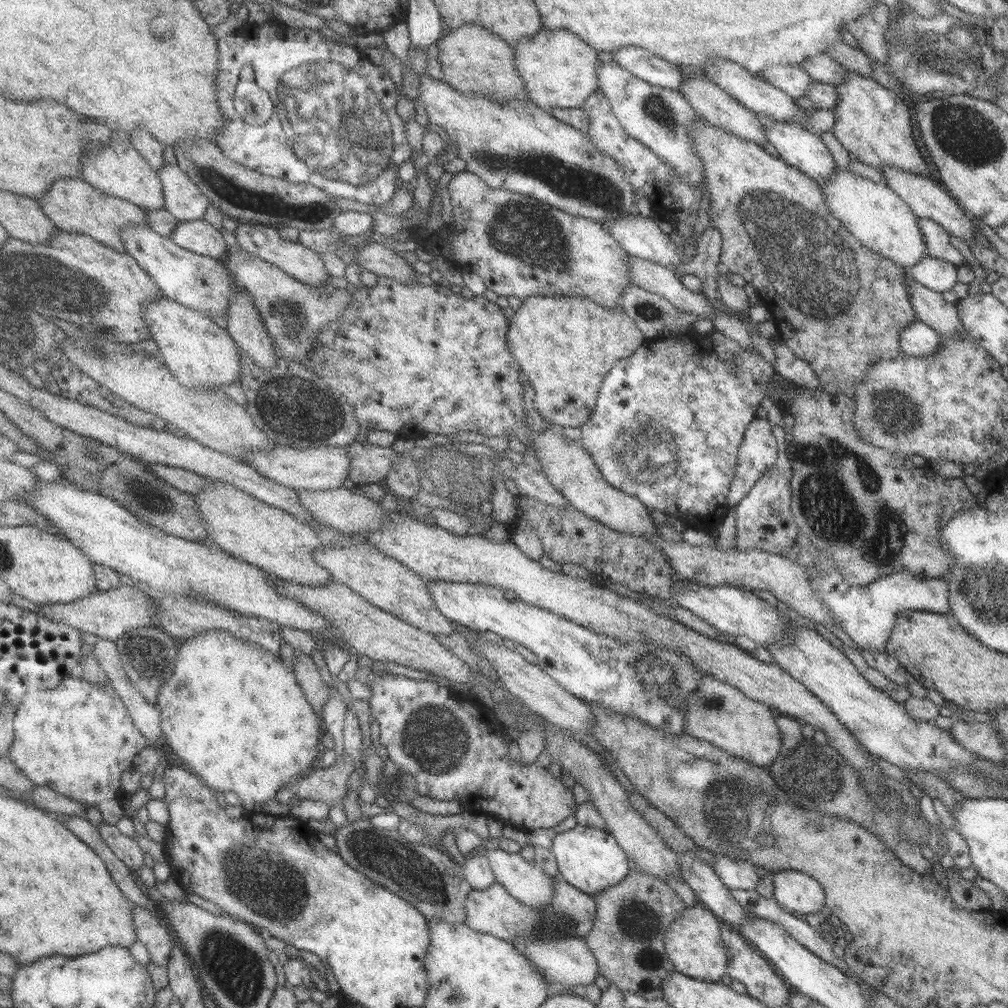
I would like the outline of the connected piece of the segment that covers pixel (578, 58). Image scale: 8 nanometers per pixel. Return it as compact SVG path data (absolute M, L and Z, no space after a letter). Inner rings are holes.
M544 27L535 35L522 37L513 51L515 67L526 87L529 100L540 108L580 108L586 97L600 91L597 79L599 51L573 32Z

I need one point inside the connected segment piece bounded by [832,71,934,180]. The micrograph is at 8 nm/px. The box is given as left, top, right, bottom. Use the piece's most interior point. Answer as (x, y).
(873, 123)

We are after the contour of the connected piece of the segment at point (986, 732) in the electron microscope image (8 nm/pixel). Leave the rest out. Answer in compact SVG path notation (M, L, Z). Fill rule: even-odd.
M955 721L949 728L949 733L960 746L978 754L984 760L996 764L1006 758L1007 750L1003 747L994 722L986 724L977 721Z

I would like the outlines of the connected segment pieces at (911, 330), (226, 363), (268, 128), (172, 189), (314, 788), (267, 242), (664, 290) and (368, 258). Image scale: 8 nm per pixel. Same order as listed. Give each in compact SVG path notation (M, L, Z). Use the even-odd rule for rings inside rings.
M914 320L902 330L899 343L904 355L926 358L938 352L941 340L940 334L932 330L930 326L920 320Z
M166 297L148 304L146 310L144 310L144 317L146 317L146 323L150 325L150 331L154 333L154 340L164 355L165 364L185 385L190 385L190 388L222 389L225 384L234 386L232 383L236 380L241 382L241 347L229 330L220 327L208 314L188 308L188 306L180 304L176 300Z
M271 21L266 25L259 26L257 24L246 24L239 28L231 35L222 37L218 41L218 48L220 49L219 56L219 69L218 69L218 100L220 101L222 110L224 111L224 118L226 126L221 128L221 133L215 138L215 142L220 145L223 152L225 152L232 160L257 170L266 176L275 176L282 180L288 180L294 184L310 184L323 190L330 196L336 196L339 198L349 198L362 204L368 204L369 206L375 204L376 206L382 206L395 195L397 191L396 180L398 176L398 169L400 164L404 161L413 159L412 145L408 143L406 139L406 129L404 125L406 120L402 120L397 113L398 91L396 85L384 69L383 65L374 65L369 59L368 55L361 53L357 48L342 45L342 43L336 43L332 41L330 37L324 35L324 32L309 29L309 28L294 28L284 25L280 21ZM252 64L255 69L256 81L260 88L266 92L270 92L275 106L276 112L270 118L270 120L264 125L252 125L248 124L242 116L236 110L236 90L238 90L238 84L242 80L242 72L244 68Z
M168 163L159 172L165 188L165 208L182 222L202 219L213 204L202 188L179 164Z
M344 752L335 762L330 768L317 768L298 779L295 786L295 791L298 791L296 798L320 800L330 808L336 804L344 804L344 798L348 794L348 780L355 770L355 760Z
M241 221L234 234L237 237L238 244L245 252L280 266L288 276L292 276L306 285L318 288L324 286L332 278L332 275L325 269L324 263L322 263L316 251L299 242L286 240L283 236L280 236L279 228L276 226L252 225L252 222Z
M630 256L629 276L634 285L647 292L658 294L676 309L698 316L698 319L712 320L712 314L717 310L714 302L710 302L703 293L690 291L675 272L663 264Z
M374 242L362 245L354 253L354 258L356 258L355 264L359 264L363 270L369 270L378 277L390 277L399 280L402 284L418 284L416 278L418 272L414 271L414 269L408 265L406 260L402 257L402 254L397 254L392 249L388 249L385 244Z

